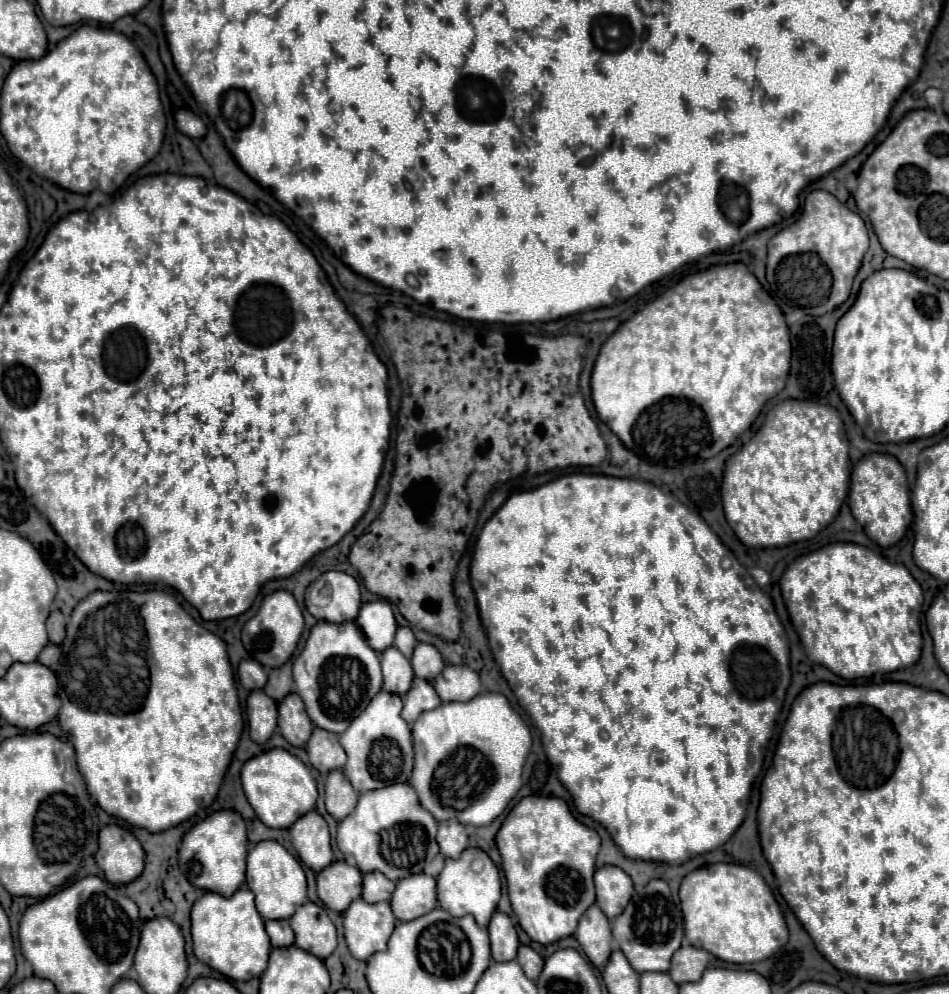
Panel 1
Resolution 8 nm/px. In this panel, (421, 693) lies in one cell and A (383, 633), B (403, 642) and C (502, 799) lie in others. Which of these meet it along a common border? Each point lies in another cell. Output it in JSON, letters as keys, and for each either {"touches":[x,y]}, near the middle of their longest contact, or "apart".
{"A":"apart","B":"apart","C":{"touches":[426,711]}}

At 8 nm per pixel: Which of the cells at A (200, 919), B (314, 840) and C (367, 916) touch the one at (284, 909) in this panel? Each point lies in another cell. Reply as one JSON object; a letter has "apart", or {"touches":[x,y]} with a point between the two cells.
{"A":{"touches":[254,901]},"B":{"touches":[297,856]},"C":"apart"}

